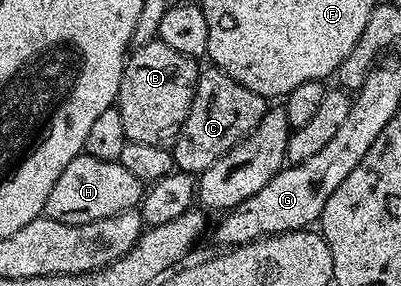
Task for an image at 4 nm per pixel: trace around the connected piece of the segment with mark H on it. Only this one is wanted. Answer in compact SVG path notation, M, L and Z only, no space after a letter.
M82 155L71 159L71 163L63 167L63 175L55 179L51 195L47 195L44 216L72 225L95 223L128 209L137 209L142 196L142 181L135 179L135 175L131 175L131 171L127 171L127 167L123 167L120 161L104 161Z

